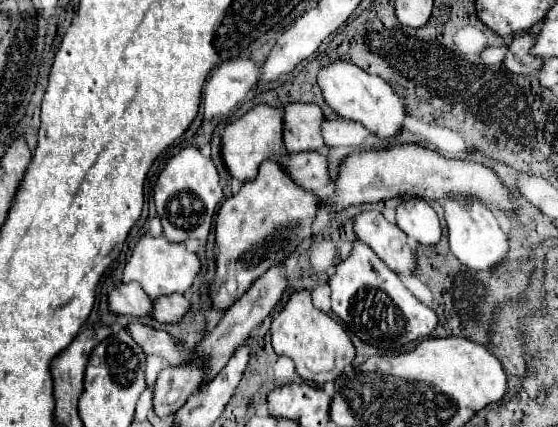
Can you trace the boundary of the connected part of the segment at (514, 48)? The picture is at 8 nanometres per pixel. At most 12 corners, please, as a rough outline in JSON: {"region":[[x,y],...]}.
{"region":[[515,36],[503,60],[511,74],[535,76],[541,58],[529,54],[533,38]]}

